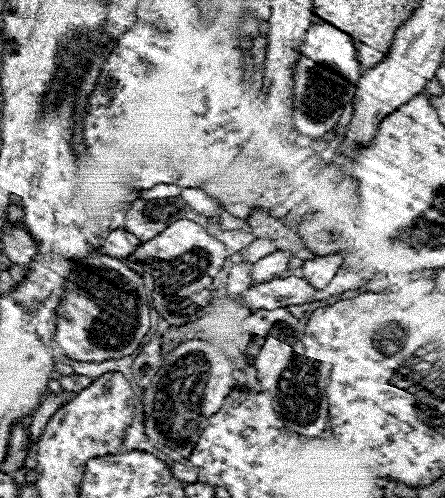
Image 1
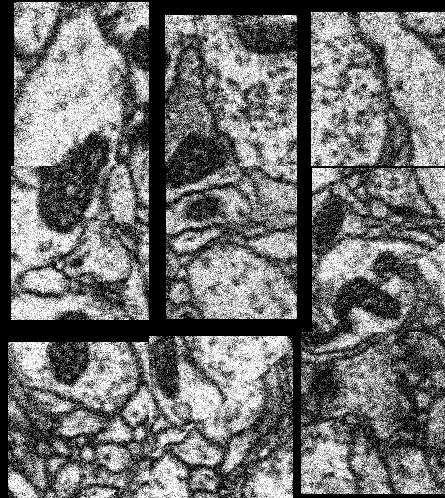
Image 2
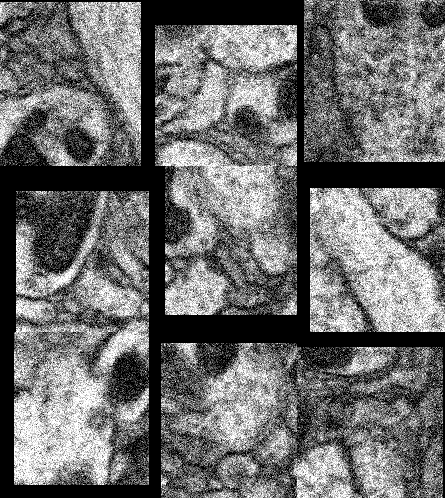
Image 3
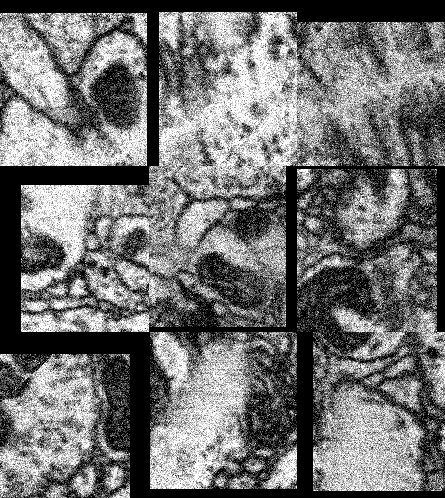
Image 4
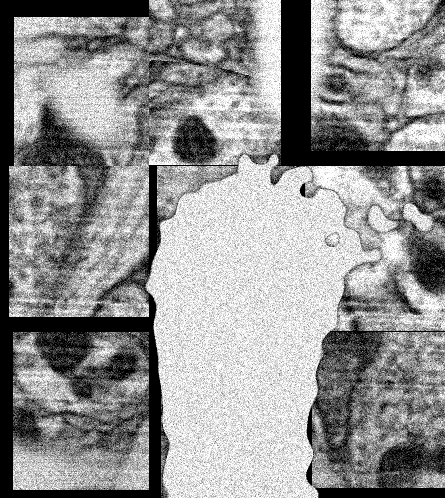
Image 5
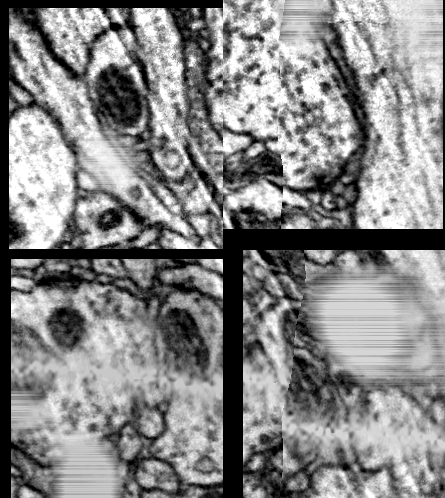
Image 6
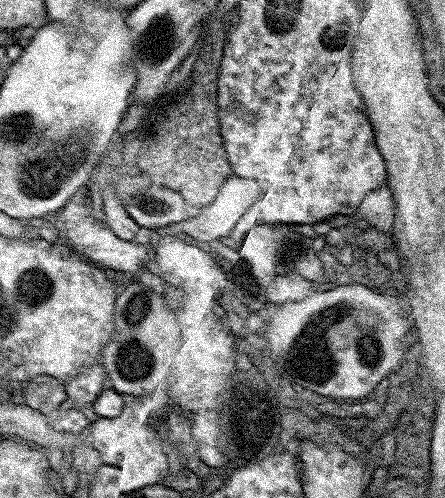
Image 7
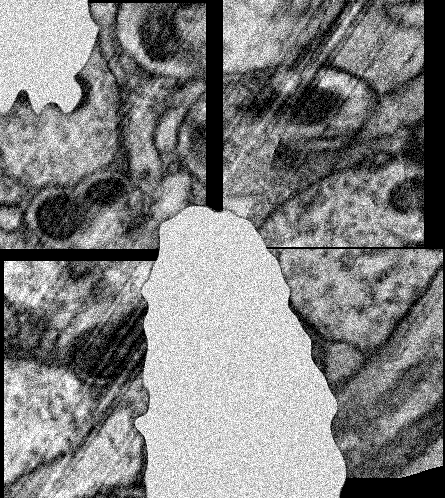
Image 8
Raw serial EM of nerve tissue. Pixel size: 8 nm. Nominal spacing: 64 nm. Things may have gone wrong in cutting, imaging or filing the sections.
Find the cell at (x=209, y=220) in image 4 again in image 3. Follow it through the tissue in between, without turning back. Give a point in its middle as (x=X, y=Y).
(x=207, y=103)

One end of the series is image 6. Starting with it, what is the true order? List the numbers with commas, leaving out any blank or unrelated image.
6, 1, 4, 8, 7, 3, 5, 2

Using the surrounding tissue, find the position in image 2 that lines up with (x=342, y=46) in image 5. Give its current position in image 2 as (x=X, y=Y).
(x=198, y=248)

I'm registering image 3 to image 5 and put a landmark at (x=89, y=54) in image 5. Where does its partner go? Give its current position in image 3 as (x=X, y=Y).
(x=81, y=309)

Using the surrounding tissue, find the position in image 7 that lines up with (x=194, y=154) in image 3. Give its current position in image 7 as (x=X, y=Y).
(x=194, y=262)

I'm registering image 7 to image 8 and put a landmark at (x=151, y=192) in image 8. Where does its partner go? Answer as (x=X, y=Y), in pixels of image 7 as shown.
(x=162, y=268)

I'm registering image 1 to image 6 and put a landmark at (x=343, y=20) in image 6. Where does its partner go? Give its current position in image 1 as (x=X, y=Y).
(x=101, y=16)

